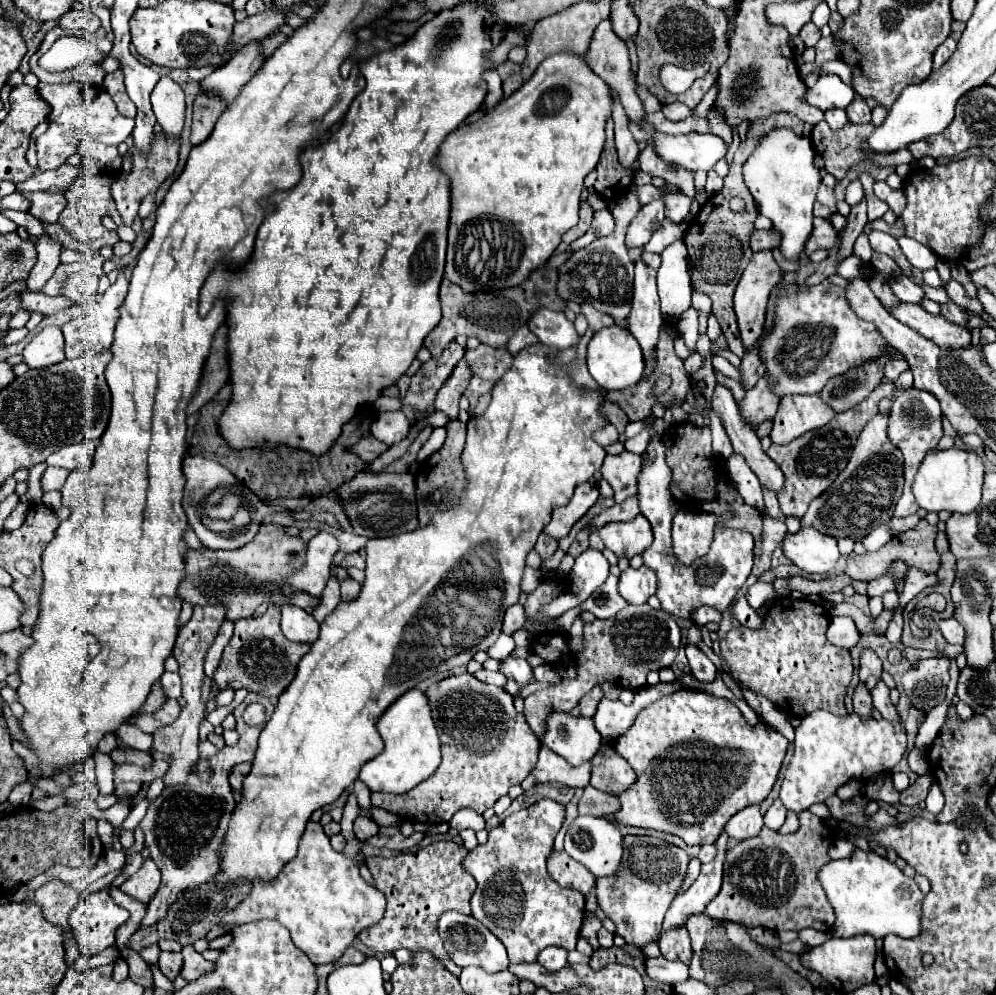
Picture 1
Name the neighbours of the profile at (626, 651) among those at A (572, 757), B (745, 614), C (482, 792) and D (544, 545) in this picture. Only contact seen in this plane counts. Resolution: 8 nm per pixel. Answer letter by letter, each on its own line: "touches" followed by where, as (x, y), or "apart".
A: touches (546, 713)
B: apart
C: touches (529, 726)
D: apart

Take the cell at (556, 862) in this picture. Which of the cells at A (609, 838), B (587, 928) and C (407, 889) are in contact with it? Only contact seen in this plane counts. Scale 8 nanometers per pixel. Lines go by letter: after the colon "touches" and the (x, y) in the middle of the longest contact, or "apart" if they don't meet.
A: touches (580, 864)
B: apart
C: apart

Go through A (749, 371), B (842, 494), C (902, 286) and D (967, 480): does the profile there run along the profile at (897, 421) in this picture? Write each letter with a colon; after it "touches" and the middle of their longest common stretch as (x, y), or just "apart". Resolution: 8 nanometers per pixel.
A: apart
B: touches (903, 463)
C: apart
D: touches (915, 474)

